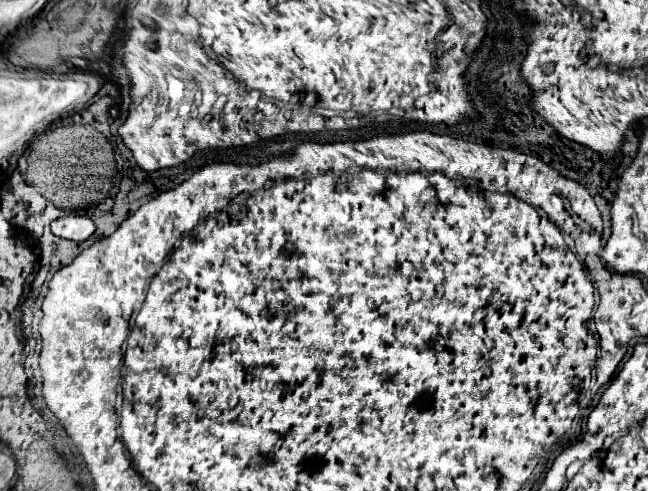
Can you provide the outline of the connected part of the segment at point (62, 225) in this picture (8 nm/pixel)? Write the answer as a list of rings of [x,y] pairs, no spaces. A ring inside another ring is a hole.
[[[64,216],[52,222],[54,236],[74,242],[84,242],[88,236],[92,236],[94,230],[96,230],[94,222],[86,216]]]

